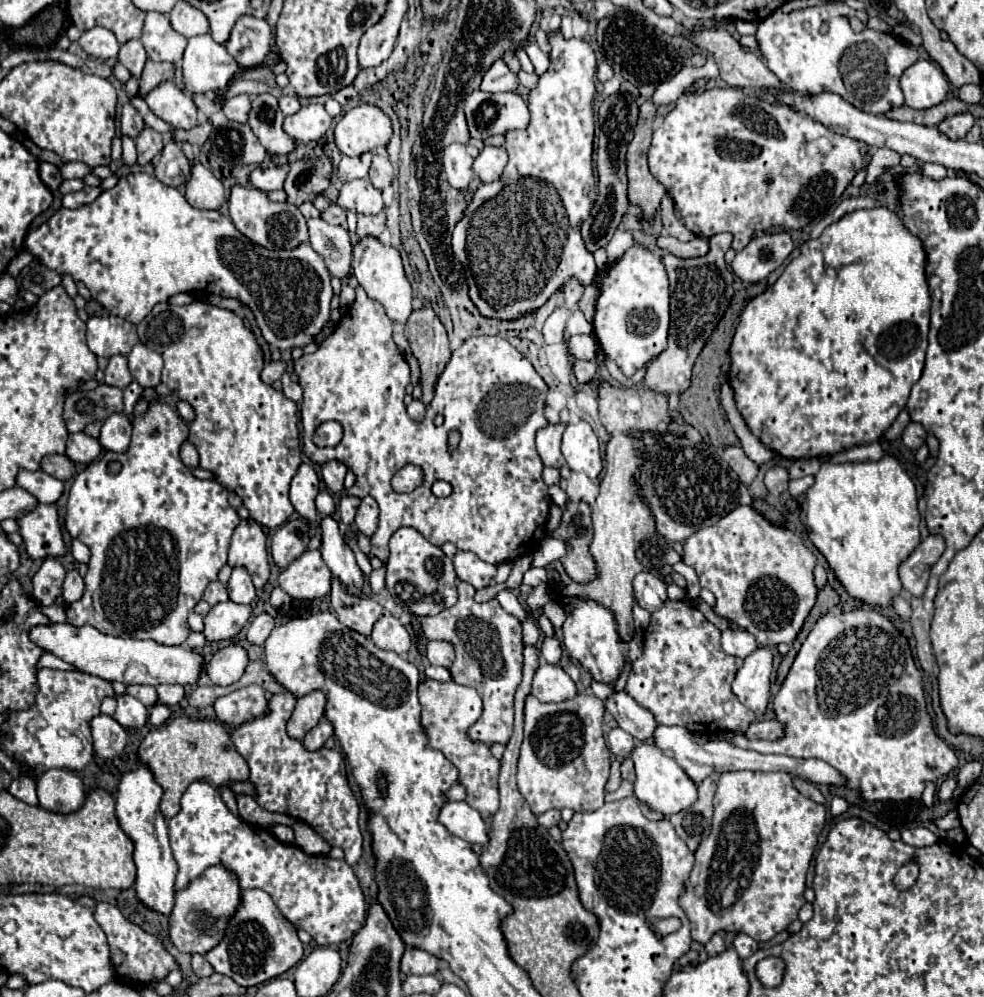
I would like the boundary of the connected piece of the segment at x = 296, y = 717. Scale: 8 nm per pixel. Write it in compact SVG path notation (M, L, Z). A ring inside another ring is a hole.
M315 690L311 694L297 698L297 706L295 706L291 720L287 724L287 734L291 738L301 740L323 718L325 704L327 704L327 698L321 690Z

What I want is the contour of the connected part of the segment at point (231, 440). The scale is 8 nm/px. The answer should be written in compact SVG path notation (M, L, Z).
M161 302L157 304L147 316L145 320L137 326L137 334L139 334L139 340L149 346L151 350L159 352L165 360L165 368L163 368L163 376L161 376L161 382L165 382L165 386L179 398L179 400L185 400L193 406L195 410L195 420L189 422L189 442L197 448L199 456L201 456L201 468L203 470L209 470L213 472L215 480L227 488L229 492L235 492L241 500L243 500L243 506L249 510L249 516L251 520L255 520L257 524L261 526L267 526L269 530L273 528L279 528L281 524L287 522L287 518L295 512L293 510L293 504L289 502L289 484L291 484L291 478L297 474L299 466L301 466L301 442L299 442L299 418L297 418L297 404L289 398L283 396L283 392L271 388L269 384L265 384L261 380L261 368L263 368L263 352L261 352L261 346L257 344L255 340L255 334L243 326L243 320L231 312L231 310L225 310L225 308L219 308L219 306L213 306L209 302L191 302L191 304L185 304L185 306L171 306L169 302Z

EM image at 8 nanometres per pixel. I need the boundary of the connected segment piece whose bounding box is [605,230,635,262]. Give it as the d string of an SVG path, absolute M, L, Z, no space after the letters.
M617 230L615 234L613 234L613 238L611 238L611 242L607 244L607 258L611 260L611 262L615 262L617 258L621 258L621 254L627 250L627 248L631 248L633 246L633 234L629 232L629 230Z

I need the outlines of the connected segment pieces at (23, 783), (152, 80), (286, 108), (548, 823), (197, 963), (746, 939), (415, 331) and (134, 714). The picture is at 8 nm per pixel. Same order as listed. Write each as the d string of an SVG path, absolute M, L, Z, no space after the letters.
M21 770L21 772L13 778L13 782L11 782L11 786L9 786L9 792L11 792L15 798L19 798L19 800L23 800L23 802L27 802L27 804L31 804L31 806L37 806L37 804L39 804L39 802L37 802L37 794L35 794L35 780L29 776L27 770Z
M147 60L143 74L141 74L141 84L139 84L139 96L145 96L149 90L153 90L153 86L165 82L165 80L173 80L175 74L175 66L171 62L153 62Z
M283 94L283 96L279 98L279 108L281 108L281 112L283 112L285 116L289 116L289 114L295 114L295 112L301 108L301 104L299 104L299 98L297 98L297 96Z
M553 808L553 810L547 810L547 812L543 812L543 814L539 814L539 816L537 816L537 822L539 822L541 826L545 826L545 828L557 826L560 821L561 811L557 808Z
M195 954L195 956L193 956L191 968L193 968L193 972L195 972L199 978L205 978L205 976L211 976L211 974L213 974L213 966L211 966L201 954Z
M739 932L739 934L733 938L733 946L735 946L735 950L741 954L741 958L749 958L753 952L759 950L759 944L757 944L751 936L747 936L747 934L743 934L743 932Z
M425 306L421 310L413 310L413 314L409 316L405 336L409 340L413 356L419 360L421 366L423 404L429 404L435 392L437 378L451 358L447 330L435 310Z
M123 694L117 696L117 710L113 714L113 718L123 726L131 726L131 728L141 728L147 722L147 708L133 696Z

